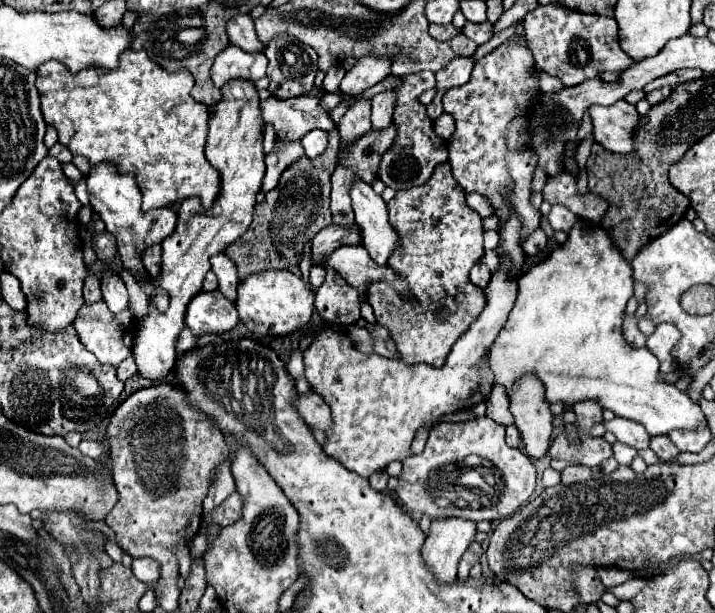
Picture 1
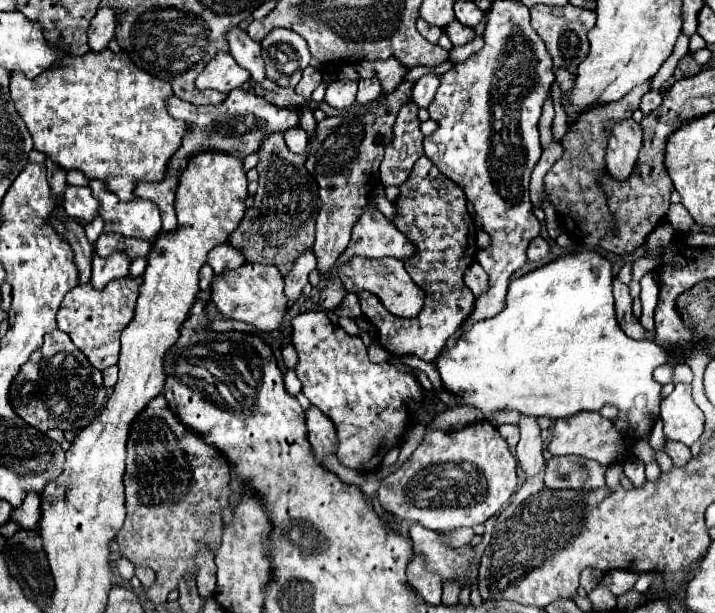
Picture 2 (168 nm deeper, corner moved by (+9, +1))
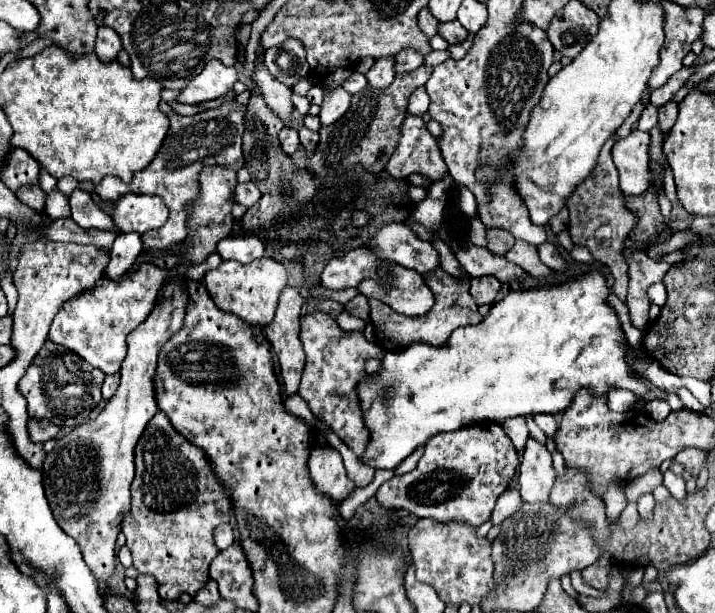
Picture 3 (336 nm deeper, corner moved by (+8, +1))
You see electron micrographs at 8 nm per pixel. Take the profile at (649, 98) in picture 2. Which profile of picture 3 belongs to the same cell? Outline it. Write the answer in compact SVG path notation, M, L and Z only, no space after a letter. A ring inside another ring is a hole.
M647 104L641 118L639 118L639 130L649 132L657 124L657 108L653 104Z

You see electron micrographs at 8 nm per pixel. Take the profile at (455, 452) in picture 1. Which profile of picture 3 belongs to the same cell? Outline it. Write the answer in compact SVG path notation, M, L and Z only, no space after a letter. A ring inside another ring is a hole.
M475 424L457 432L441 432L429 440L417 468L381 484L375 498L385 508L405 508L419 518L457 520L477 528L491 518L493 506L511 484L517 464L517 450L499 424Z

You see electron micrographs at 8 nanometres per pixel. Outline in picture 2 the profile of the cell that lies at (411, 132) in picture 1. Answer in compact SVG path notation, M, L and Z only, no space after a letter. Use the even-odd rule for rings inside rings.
M404 104L396 118L392 142L388 144L380 164L380 182L384 186L400 186L408 180L414 162L424 156L422 140L424 134L420 132L418 106Z

